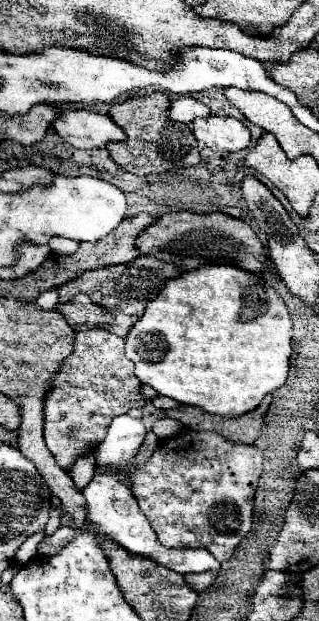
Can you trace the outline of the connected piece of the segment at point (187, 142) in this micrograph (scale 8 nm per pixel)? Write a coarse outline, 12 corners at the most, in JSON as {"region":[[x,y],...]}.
{"region":[[162,92],[110,108],[126,132],[106,148],[136,176],[200,164]]}

